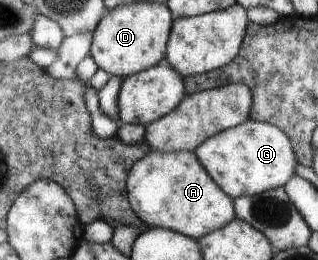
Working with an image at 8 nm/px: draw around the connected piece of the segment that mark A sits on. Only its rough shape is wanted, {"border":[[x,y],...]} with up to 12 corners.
{"border":[[194,151],[149,152],[128,198],[149,228],[198,240],[235,218]]}

